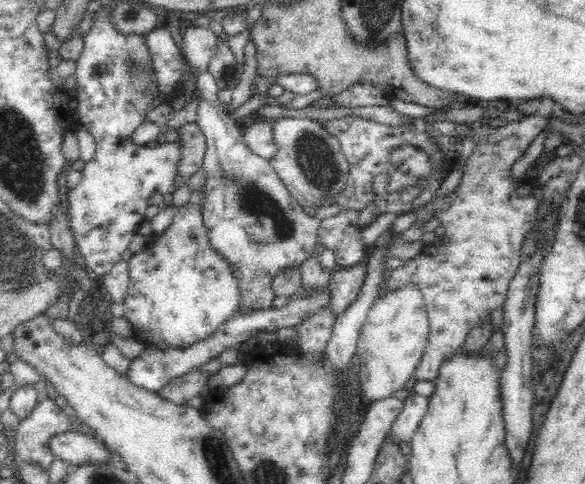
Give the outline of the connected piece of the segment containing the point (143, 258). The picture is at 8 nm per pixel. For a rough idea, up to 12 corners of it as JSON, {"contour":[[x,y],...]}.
{"contour":[[200,205],[127,261],[132,335],[174,349],[243,310]]}

